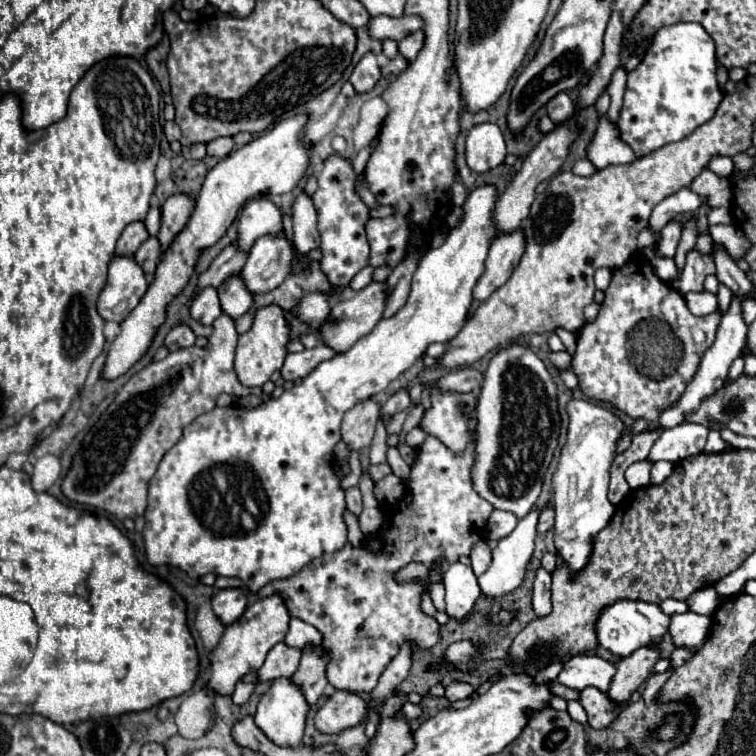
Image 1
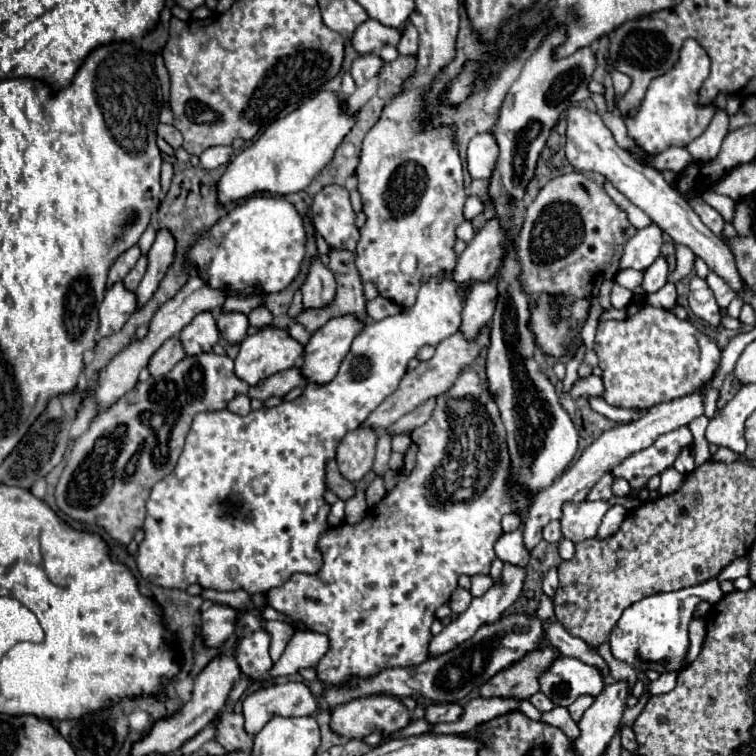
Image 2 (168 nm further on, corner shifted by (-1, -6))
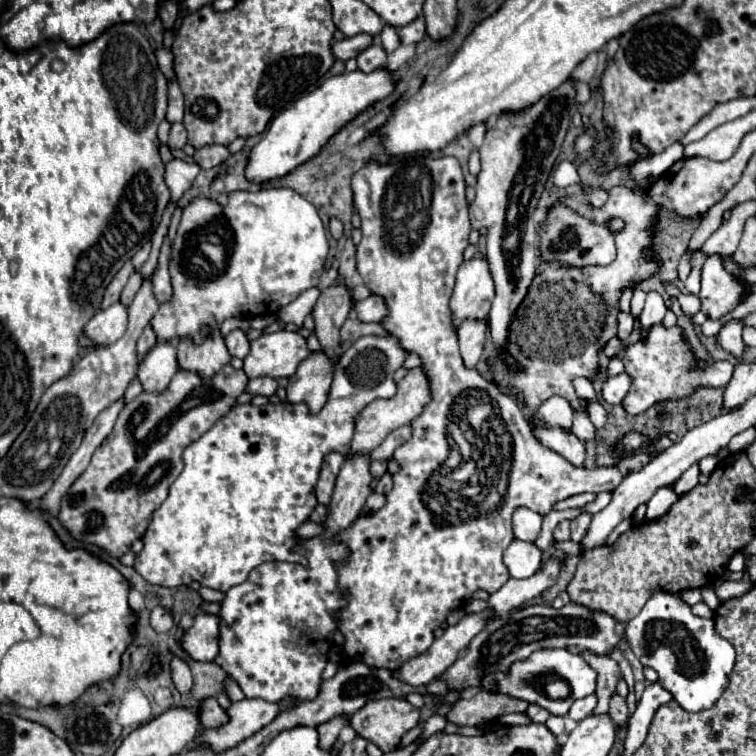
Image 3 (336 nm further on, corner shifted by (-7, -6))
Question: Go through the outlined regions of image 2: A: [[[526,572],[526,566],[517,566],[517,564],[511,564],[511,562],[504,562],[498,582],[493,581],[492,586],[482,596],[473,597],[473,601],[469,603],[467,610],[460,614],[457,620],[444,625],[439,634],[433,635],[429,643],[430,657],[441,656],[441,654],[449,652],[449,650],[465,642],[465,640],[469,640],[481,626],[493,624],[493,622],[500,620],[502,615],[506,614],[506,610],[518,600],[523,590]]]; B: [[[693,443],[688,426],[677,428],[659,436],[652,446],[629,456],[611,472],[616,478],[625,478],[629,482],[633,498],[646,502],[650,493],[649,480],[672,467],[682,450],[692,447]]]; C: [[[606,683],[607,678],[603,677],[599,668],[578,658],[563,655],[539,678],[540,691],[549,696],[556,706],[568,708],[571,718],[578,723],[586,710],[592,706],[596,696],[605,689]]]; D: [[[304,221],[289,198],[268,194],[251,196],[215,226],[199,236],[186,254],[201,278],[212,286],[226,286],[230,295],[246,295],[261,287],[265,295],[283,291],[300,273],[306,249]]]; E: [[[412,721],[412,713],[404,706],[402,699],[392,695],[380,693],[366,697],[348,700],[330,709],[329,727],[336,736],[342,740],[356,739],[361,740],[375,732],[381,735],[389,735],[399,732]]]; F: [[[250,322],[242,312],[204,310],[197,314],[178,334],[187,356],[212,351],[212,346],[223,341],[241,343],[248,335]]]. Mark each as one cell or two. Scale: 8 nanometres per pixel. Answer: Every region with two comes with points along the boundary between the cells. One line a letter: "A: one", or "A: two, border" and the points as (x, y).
A: one
B: one
C: two, border (593, 699), (590, 695), (583, 694), (567, 707)
D: one
E: one
F: two, border (216, 312), (215, 322), (221, 340)

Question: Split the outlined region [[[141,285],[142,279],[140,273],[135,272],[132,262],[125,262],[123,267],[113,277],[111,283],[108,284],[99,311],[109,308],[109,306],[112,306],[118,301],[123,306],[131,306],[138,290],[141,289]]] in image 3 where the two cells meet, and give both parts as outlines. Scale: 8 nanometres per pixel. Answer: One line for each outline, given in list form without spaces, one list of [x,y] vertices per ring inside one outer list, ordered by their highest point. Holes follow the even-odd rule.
[[[128,261],[123,264],[123,267],[120,268],[119,272],[117,272],[113,280],[111,280],[111,283],[108,284],[99,311],[105,310],[119,301],[123,287],[127,285],[131,274],[134,274],[134,272],[132,262]]]
[[[134,272],[134,274],[131,274],[127,285],[124,286],[123,291],[121,291],[119,302],[121,302],[123,306],[131,306],[131,303],[133,302],[133,299],[135,299],[138,290],[141,289],[141,285],[142,279],[140,273]]]

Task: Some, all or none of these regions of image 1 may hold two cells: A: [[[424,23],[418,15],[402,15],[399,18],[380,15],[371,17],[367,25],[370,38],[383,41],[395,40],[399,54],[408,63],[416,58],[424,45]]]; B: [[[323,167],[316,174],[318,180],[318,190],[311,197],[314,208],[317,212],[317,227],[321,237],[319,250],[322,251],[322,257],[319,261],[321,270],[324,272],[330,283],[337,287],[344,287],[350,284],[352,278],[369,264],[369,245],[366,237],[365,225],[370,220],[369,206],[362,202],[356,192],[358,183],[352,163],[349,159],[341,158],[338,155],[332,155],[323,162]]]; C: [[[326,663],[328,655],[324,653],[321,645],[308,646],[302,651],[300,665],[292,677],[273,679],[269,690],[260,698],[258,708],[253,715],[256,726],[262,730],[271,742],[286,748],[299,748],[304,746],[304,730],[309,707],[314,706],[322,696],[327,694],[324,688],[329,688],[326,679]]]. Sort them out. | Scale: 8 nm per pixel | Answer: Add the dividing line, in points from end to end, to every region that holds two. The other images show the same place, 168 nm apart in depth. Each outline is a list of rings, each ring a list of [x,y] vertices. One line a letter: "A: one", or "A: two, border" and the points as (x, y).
A: two, border (422, 30), (413, 31), (397, 43)
B: one
C: two, border (290, 677), (289, 679), (301, 691), (309, 706)

